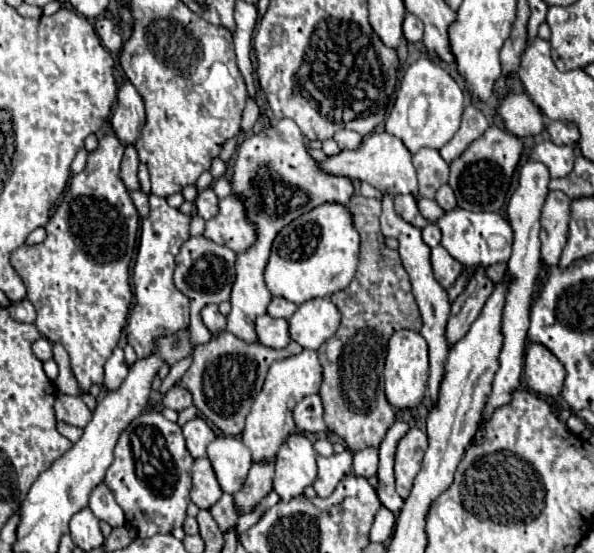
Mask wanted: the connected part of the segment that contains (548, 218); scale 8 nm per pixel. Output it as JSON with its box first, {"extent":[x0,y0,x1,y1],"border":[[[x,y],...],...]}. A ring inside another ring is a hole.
{"extent":[541,192,569,266],"border":[[[549,192],[541,212],[541,260],[545,266],[557,266],[567,242],[569,198],[563,192]]]}

